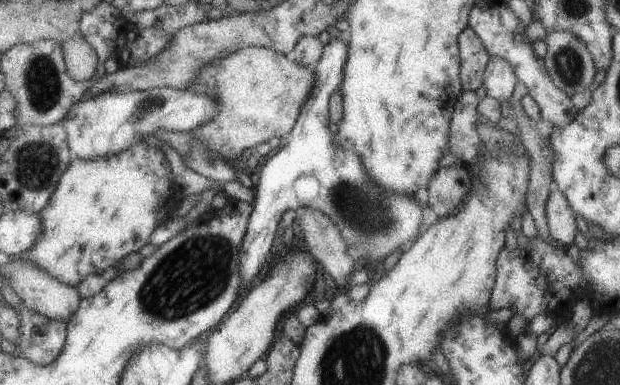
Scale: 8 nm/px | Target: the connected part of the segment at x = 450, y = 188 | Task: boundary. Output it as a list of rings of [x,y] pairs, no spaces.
[[[461,162],[452,167],[440,167],[428,181],[427,206],[438,219],[453,215],[463,206],[470,186],[467,167]]]

